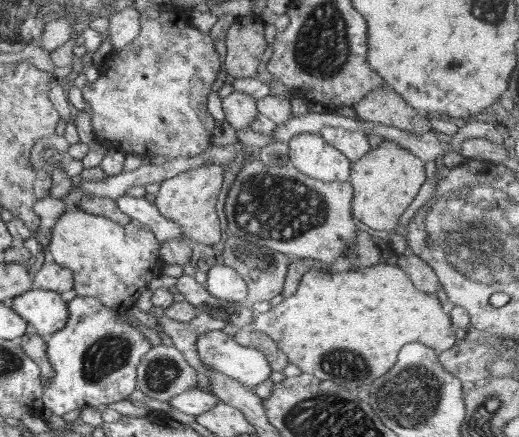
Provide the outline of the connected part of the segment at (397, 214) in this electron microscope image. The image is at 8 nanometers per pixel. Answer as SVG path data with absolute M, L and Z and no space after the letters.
M385 141L352 163L350 184L354 188L351 200L352 215L376 231L390 231L415 200L425 182L425 163L396 141Z

